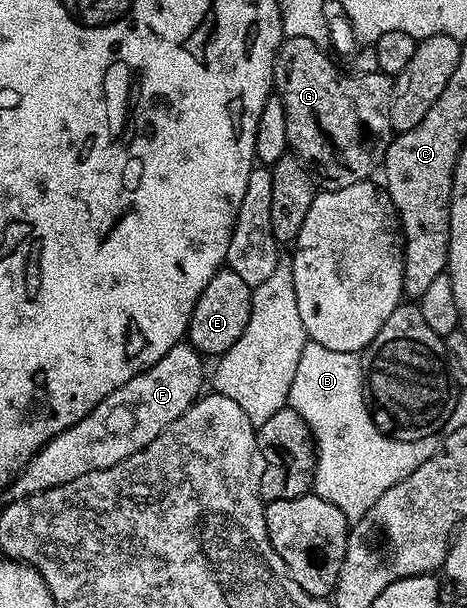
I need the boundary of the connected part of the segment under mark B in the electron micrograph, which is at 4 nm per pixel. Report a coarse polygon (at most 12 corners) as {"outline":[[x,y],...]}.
{"outline":[[311,340],[288,406],[313,493],[359,522],[442,447],[381,434],[361,357]]}

